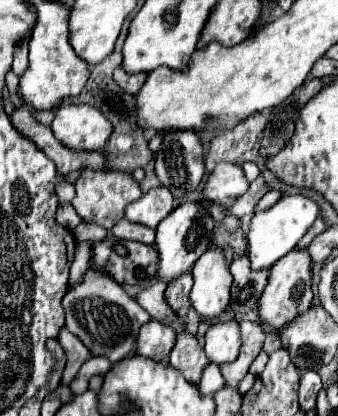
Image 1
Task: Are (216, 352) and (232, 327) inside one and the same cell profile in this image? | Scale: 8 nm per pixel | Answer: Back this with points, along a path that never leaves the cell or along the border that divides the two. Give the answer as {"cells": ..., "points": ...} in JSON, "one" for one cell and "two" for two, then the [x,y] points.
{"cells":"one","points":[[228,344]]}

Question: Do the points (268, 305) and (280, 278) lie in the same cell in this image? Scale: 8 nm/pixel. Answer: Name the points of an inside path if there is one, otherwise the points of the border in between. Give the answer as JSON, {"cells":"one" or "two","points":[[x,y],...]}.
{"cells":"one","points":[[284,287]]}

